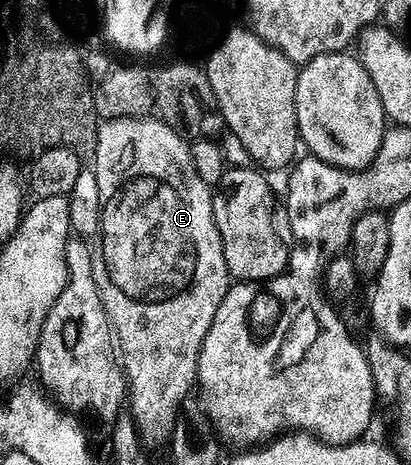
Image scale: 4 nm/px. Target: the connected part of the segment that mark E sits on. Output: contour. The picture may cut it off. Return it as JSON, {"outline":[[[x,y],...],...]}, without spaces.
{"outline":[[[156,115],[142,117],[114,117],[104,119],[100,129],[95,130],[96,135],[96,197],[100,200],[100,242],[94,245],[92,255],[92,270],[94,283],[98,283],[98,295],[102,299],[102,307],[106,311],[109,323],[112,324],[114,344],[118,350],[118,360],[124,371],[126,382],[126,401],[130,406],[132,417],[136,422],[139,438],[145,446],[155,441],[167,442],[178,422],[176,412],[181,412],[187,394],[192,385],[197,384],[196,364],[202,343],[206,339],[206,331],[210,331],[210,323],[214,323],[214,315],[222,303],[230,284],[226,255],[222,251],[222,239],[218,235],[218,227],[212,210],[213,190],[194,171],[194,159],[189,142],[173,126],[170,126]]]}

